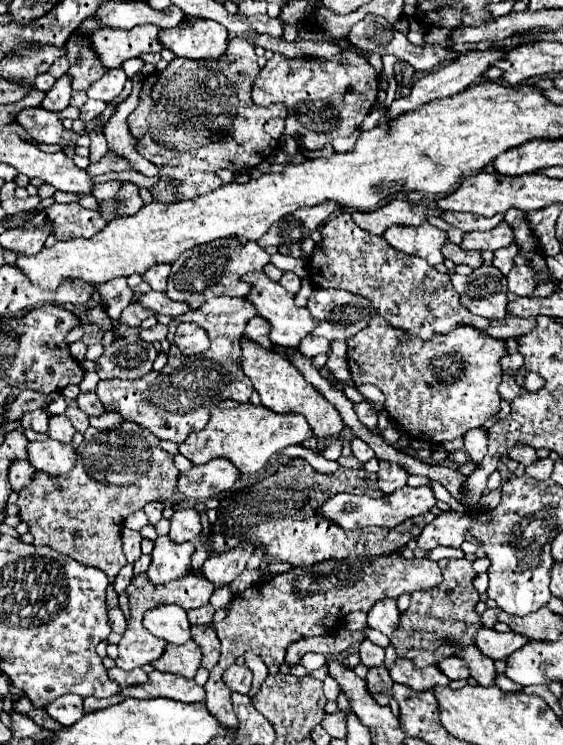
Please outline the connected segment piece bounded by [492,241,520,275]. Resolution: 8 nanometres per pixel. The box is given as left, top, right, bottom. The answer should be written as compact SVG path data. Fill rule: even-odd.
M514 241L514 245L510 245L510 247L506 247L506 249L494 251L492 265L498 267L498 271L500 271L502 275L506 275L506 273L514 267L514 257L516 257L518 253L520 253L520 249L518 249L518 243Z

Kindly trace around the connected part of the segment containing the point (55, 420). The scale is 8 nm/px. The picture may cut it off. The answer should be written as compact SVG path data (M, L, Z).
M52 415L50 417L50 427L48 427L48 437L50 439L56 439L60 443L70 443L74 433L76 433L76 429L66 419L66 415Z

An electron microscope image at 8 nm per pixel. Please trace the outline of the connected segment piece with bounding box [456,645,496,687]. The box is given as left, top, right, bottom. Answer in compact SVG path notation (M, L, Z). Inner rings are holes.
M458 645L458 653L456 657L462 657L466 661L466 667L470 669L470 677L476 679L480 685L488 687L494 683L494 661L486 655L482 655L474 645L470 647L462 647Z

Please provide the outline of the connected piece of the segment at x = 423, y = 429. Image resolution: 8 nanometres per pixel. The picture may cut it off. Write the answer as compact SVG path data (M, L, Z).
M374 315L366 329L350 337L346 361L356 385L372 383L384 393L384 409L400 433L426 443L444 443L456 437L464 437L466 431L480 427L500 411L498 385L502 381L502 371L498 371L498 361L504 355L504 341L492 339L468 325L456 327L444 335L420 339L402 329L390 327L384 317Z

